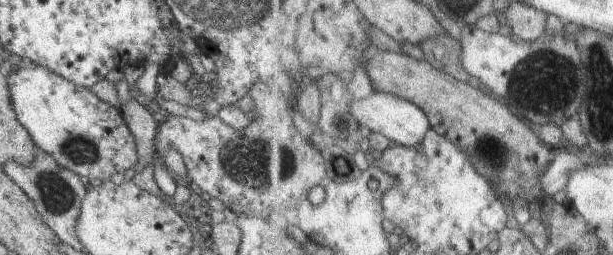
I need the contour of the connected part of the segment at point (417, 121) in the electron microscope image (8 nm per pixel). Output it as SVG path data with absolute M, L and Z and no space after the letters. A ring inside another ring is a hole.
M376 91L377 95L373 95L366 99L357 99L352 104L352 113L359 117L359 121L363 125L369 125L375 131L385 133L392 143L399 143L405 146L420 146L429 131L434 126L430 116L413 101L398 97L388 92Z

